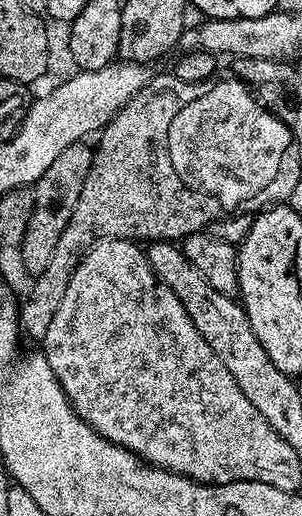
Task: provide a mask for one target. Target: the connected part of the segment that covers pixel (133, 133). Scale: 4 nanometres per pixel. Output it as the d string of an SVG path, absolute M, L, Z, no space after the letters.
M172 73L155 74L149 85L140 89L140 93L136 93L136 97L121 107L116 117L112 117L112 121L108 121L108 125L102 128L97 136L98 145L93 148L93 162L98 168L88 173L72 217L60 234L60 241L53 250L49 264L42 273L33 276L33 283L21 300L18 319L21 334L25 338L27 335L35 341L45 339L48 328L52 325L52 317L56 317L56 309L60 309L60 301L68 289L68 281L72 281L72 273L76 273L80 261L97 243L102 243L105 239L181 241L188 235L205 232L223 214L224 208L219 199L201 195L180 181L176 169L172 169L168 153L168 129L172 126L172 117L176 117L176 113L180 113L180 109L184 109L184 105L188 105L188 101L195 99L203 89L203 84L180 81Z

